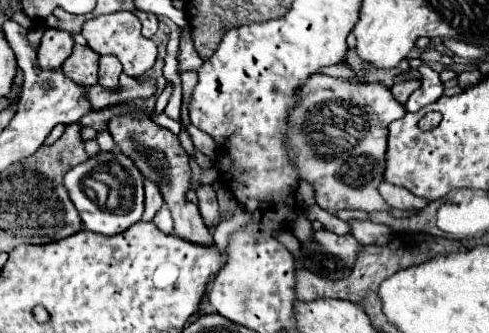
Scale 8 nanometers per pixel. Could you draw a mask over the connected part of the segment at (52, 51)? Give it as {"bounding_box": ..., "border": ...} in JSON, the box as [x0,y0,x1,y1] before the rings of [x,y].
{"bounding_box":[38,28,74,70],"border":[[[48,28],[42,36],[42,44],[38,48],[38,62],[44,70],[58,70],[62,68],[64,60],[70,56],[74,46],[72,34],[56,28]]]}

